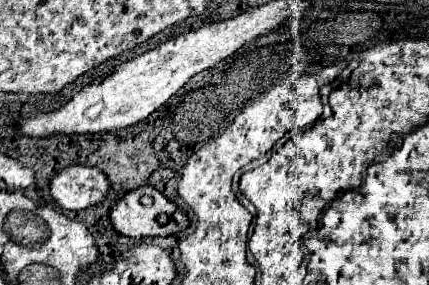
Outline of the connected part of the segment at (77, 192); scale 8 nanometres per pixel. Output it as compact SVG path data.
M82 164L66 166L50 178L50 196L62 210L84 210L98 204L108 192L108 178Z

